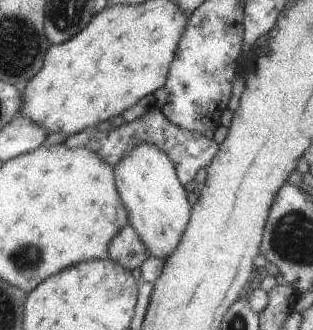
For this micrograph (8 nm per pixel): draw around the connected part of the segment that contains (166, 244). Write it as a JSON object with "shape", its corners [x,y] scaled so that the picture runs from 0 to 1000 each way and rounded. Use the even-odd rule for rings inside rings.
{"shape":[[[444,433],[367,494],[358,533],[383,609],[406,639],[409,679],[457,730],[476,776],[534,782],[578,727],[607,645],[594,582],[565,545],[546,482],[495,439]]]}

